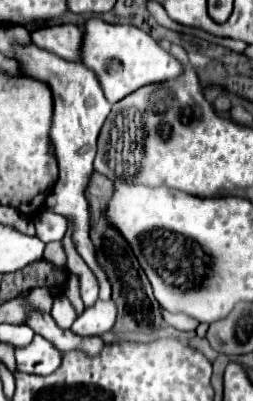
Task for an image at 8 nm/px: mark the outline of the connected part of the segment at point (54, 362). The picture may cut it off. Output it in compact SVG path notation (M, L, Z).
M36 335L28 347L16 349L16 367L22 373L50 375L60 367L60 361L60 353L40 335Z

